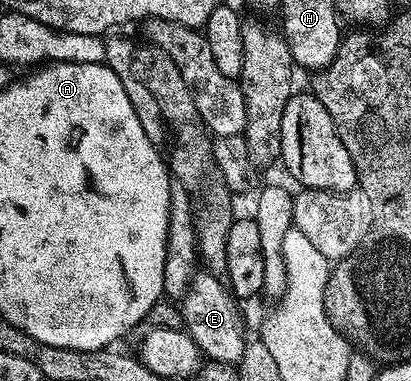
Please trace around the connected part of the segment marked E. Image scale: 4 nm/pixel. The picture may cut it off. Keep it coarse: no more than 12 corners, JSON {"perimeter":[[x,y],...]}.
{"perimeter":[[197,273],[185,330],[209,361],[248,352],[239,301],[221,279]]}

